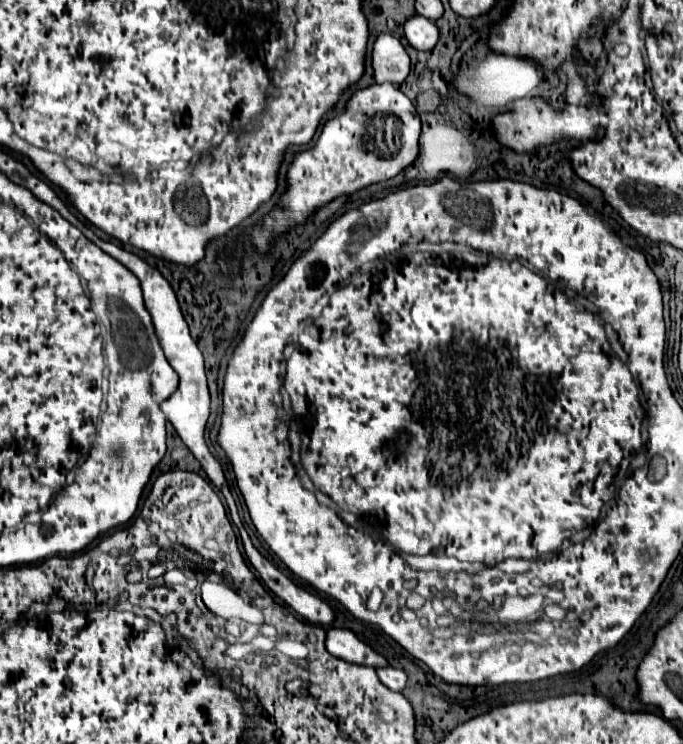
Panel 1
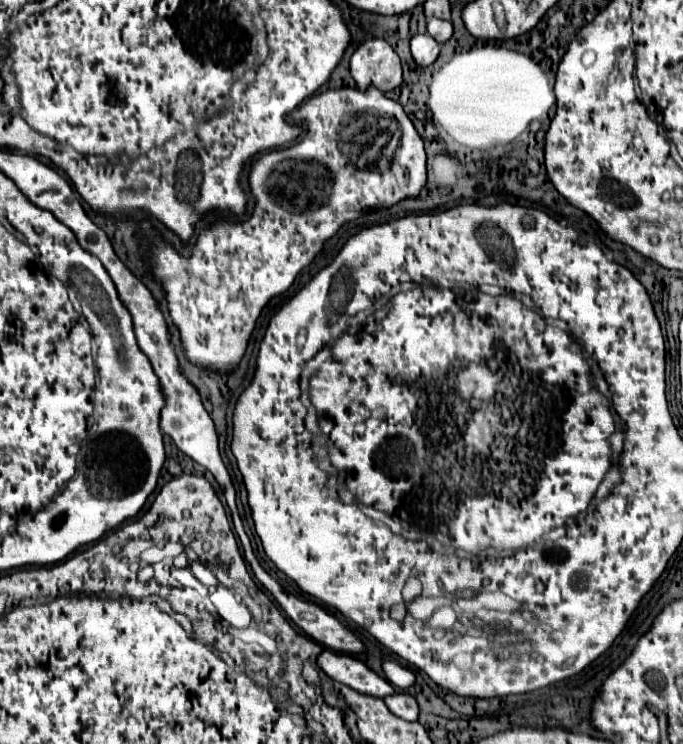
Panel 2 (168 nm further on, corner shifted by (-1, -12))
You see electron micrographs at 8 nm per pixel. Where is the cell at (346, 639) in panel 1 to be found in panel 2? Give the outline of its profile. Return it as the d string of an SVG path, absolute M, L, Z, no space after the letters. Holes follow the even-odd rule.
M324 650L318 656L316 664L328 678L332 678L334 682L340 682L360 694L374 696L374 698L384 698L384 696L394 694L394 688L388 680L374 674L364 662L356 660L350 654Z

